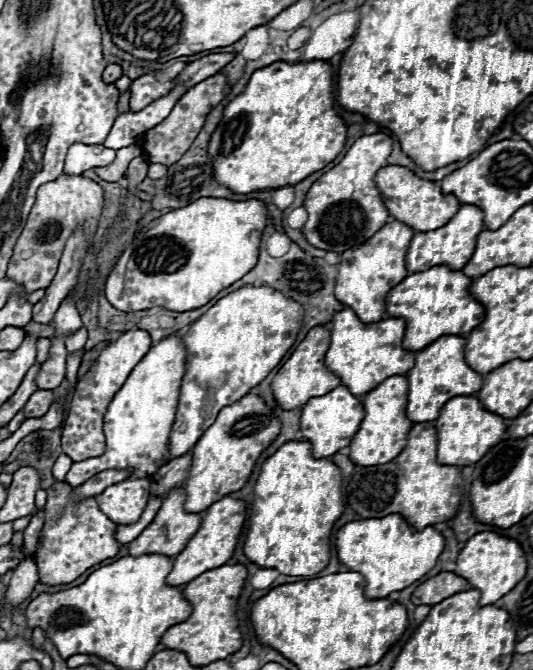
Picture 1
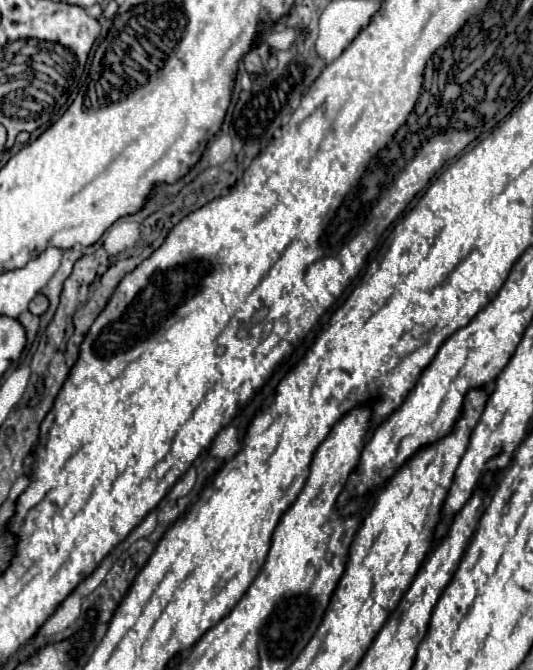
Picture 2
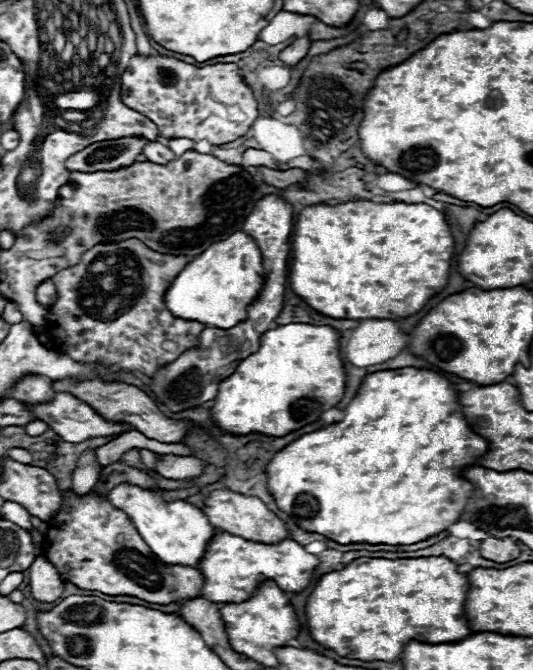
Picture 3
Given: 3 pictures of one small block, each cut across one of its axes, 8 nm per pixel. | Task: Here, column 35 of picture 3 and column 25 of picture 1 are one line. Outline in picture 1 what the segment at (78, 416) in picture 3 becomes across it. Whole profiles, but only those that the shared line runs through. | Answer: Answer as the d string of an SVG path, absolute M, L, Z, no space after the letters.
M36 390L22 410L24 410L26 418L40 418L48 412L52 400L54 400L52 390Z

